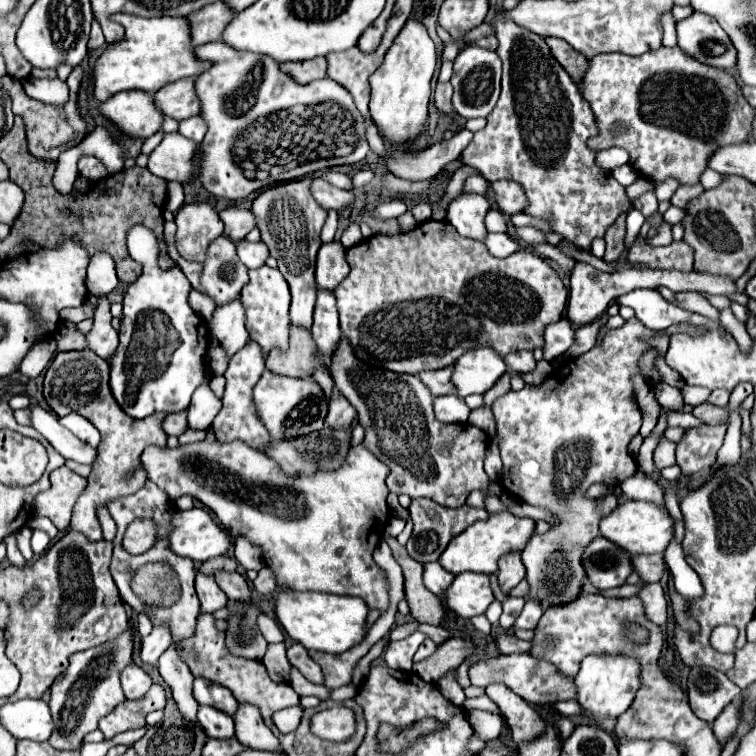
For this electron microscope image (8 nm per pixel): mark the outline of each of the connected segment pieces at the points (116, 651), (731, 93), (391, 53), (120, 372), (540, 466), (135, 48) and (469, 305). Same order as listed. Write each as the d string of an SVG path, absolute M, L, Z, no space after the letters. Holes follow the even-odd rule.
M130 626L116 636L114 640L108 640L96 648L76 652L70 660L70 666L66 672L62 672L54 684L52 684L52 698L50 698L50 710L54 716L56 730L50 736L50 744L58 750L76 750L82 744L82 738L98 728L100 718L108 716L116 706L126 702L126 696L120 688L120 674L126 666L134 664L132 660L132 646L134 646L134 634Z
M662 46L640 56L628 56L622 52L598 54L588 60L588 68L580 84L580 94L592 106L600 126L600 136L588 138L588 148L606 150L612 146L620 146L628 150L628 164L634 168L634 172L656 184L664 182L666 178L676 178L678 184L698 184L700 174L706 170L710 156L718 148L744 144L752 132L754 108L744 100L734 76L726 70L694 60L678 46ZM614 122L622 122L626 130L622 134L610 136L610 128L614 126Z
M408 20L400 34L394 38L388 48L380 68L370 76L372 98L370 98L370 116L378 126L386 146L396 148L414 140L428 116L428 98L430 98L430 80L436 68L436 46L428 36L424 24L418 20Z
M174 264L168 270L158 266L146 266L138 280L128 286L124 296L124 314L120 324L120 342L110 364L110 390L118 406L132 418L146 418L154 412L182 412L188 408L192 392L208 378L206 350L208 350L208 328L204 318L200 318L188 304L190 282Z
M628 320L622 328L606 332L602 346L594 346L592 352L586 352L584 356L574 358L568 364L564 362L564 366L560 366L554 376L548 376L540 386L526 384L518 392L506 392L492 404L500 436L500 454L504 462L504 470L500 476L502 486L514 498L548 508L560 518L560 524L552 526L550 532L532 536L522 552L526 580L530 582L530 594L526 598L540 600L546 608L552 604L570 602L580 594L580 586L586 578L580 566L582 550L598 536L598 522L616 508L616 496L588 500L588 486L596 482L620 484L622 480L634 476L638 470L636 460L628 454L628 444L642 426L642 416L638 408L630 402L630 374L640 374L640 370L636 368L636 360L650 348L646 342L642 342L642 336L652 334L660 332L644 328L644 324L638 320Z
M114 14L112 20L124 26L124 38L108 44L94 62L94 96L104 102L122 90L158 92L164 84L206 72L208 62L192 56L192 42L184 18L140 18L128 14Z
M426 220L410 232L396 236L374 234L354 248L348 248L346 260L350 274L334 290L340 328L360 360L400 374L452 366L460 354L480 346L490 346L500 356L542 348L544 326L560 320L566 308L566 286L548 260L536 256L532 250L520 250L508 258L494 258L484 244L462 238L446 220Z

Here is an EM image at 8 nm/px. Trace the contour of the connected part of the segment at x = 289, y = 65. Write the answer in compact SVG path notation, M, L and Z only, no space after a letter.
M312 58L304 62L284 62L280 64L280 70L292 76L300 84L308 84L312 80L320 80L326 76L326 60L324 58Z

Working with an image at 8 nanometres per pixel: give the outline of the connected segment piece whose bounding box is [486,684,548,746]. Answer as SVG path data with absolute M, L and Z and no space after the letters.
M492 684L486 688L488 698L500 708L504 714L510 730L512 730L512 740L522 746L546 732L546 722L540 718L540 714L520 696L516 696L510 688L504 688L502 684Z

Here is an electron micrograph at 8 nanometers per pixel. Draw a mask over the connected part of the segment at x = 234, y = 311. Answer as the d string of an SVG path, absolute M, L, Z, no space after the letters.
M240 298L214 310L212 318L208 320L208 328L220 340L226 356L234 356L250 340L244 326L244 308L240 304Z

